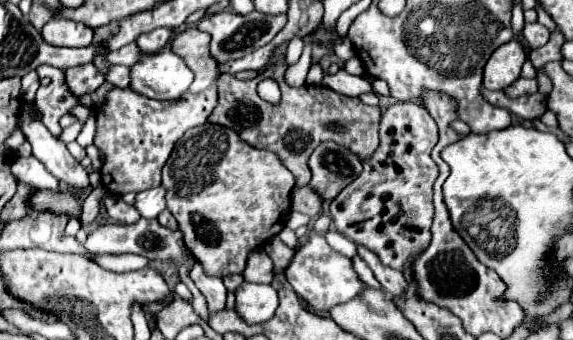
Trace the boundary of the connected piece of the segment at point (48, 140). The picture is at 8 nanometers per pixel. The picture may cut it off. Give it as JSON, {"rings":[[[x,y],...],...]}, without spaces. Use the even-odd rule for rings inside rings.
{"rings":[[[24,103],[24,111],[18,113],[20,119],[20,129],[24,131],[26,141],[32,145],[32,153],[34,157],[44,163],[44,167],[60,181],[64,181],[66,185],[70,185],[76,191],[88,191],[90,189],[90,181],[88,181],[88,173],[86,169],[80,167],[80,163],[76,159],[72,159],[72,155],[66,149],[66,143],[60,141],[58,137],[54,137],[46,125],[36,117],[34,109]]]}

